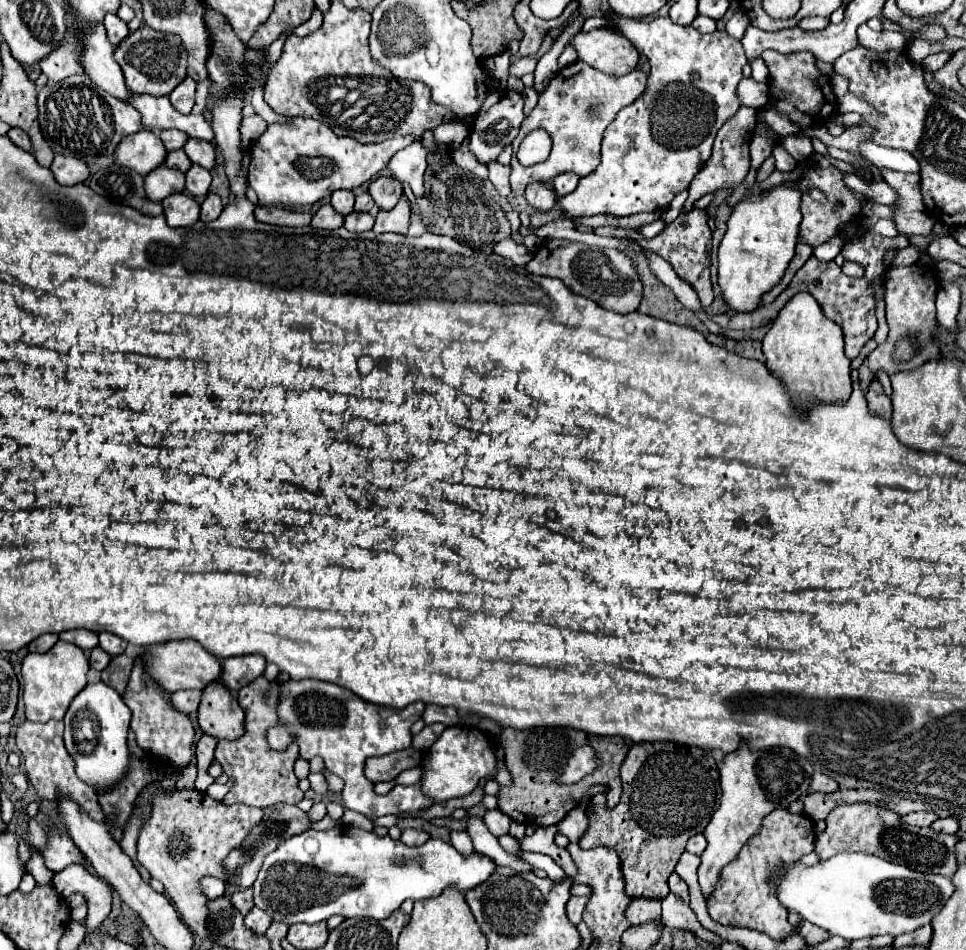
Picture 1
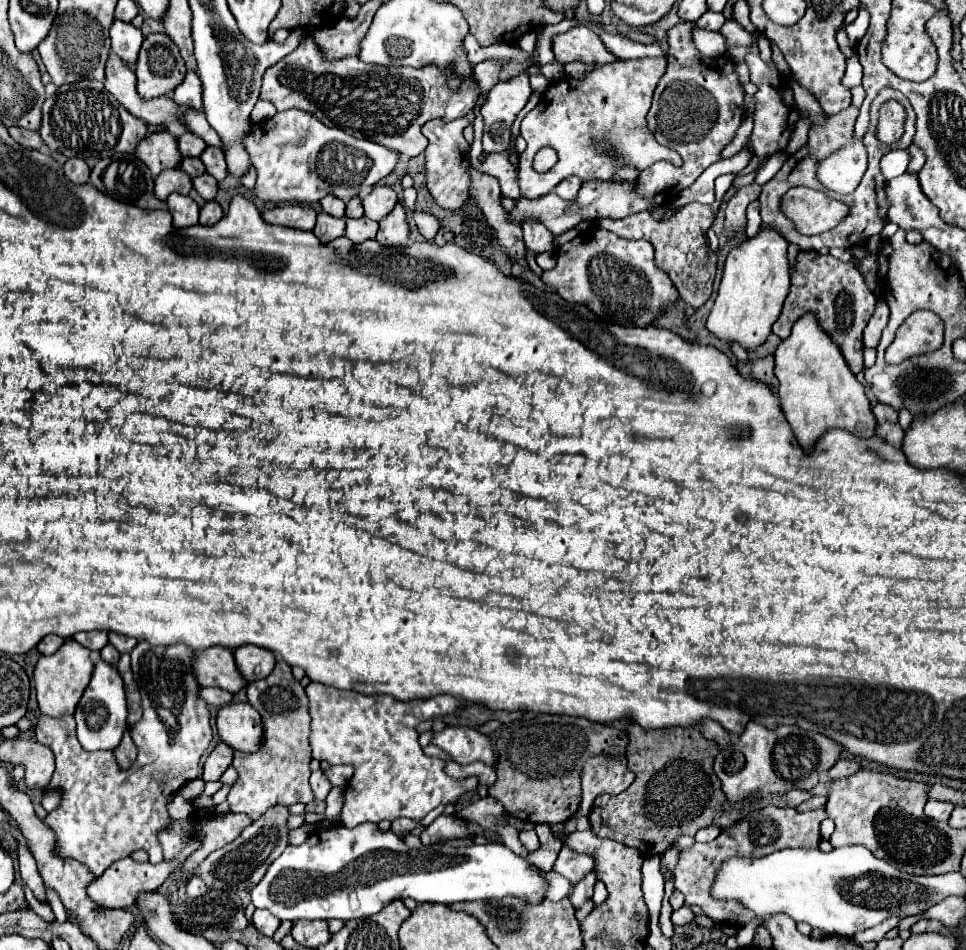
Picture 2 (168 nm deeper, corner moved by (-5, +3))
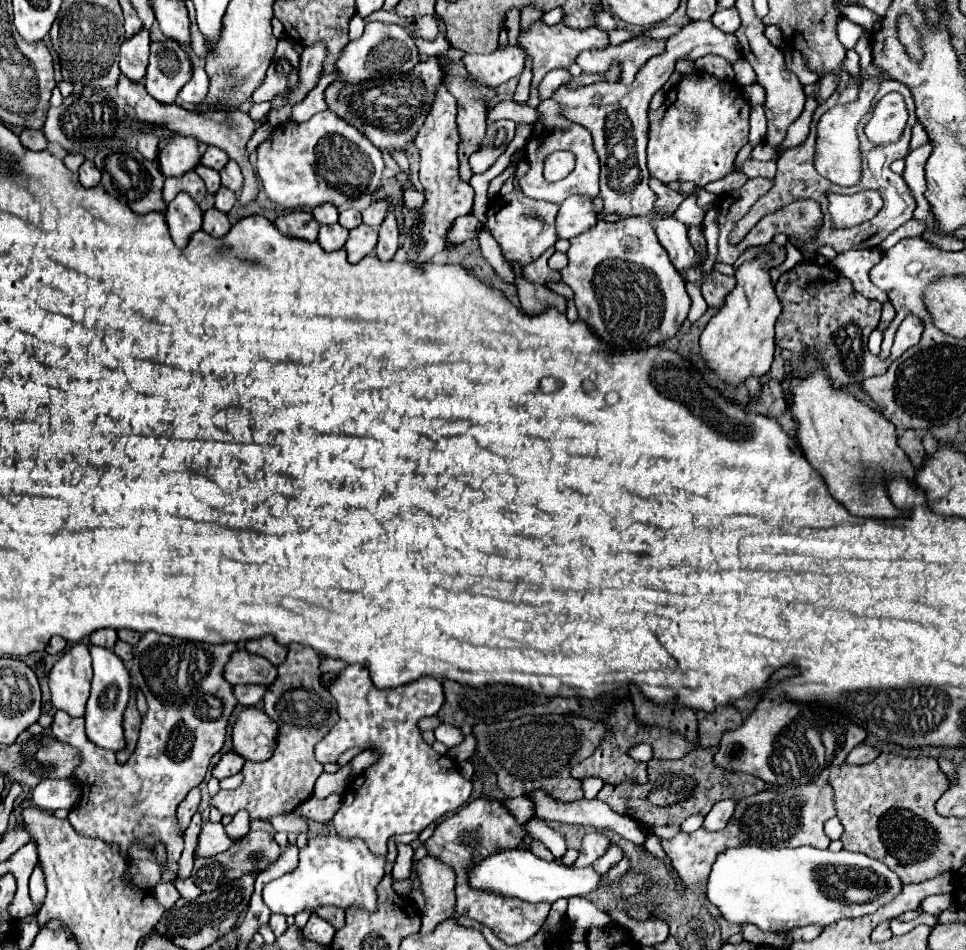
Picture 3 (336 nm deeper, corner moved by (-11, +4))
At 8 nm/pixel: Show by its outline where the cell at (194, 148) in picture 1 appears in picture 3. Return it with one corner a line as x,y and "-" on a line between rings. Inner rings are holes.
228,160
226,168
222,168
220,172
220,178
222,178
222,186
230,188
232,192
238,192
242,188
242,174
238,164
234,164
234,160

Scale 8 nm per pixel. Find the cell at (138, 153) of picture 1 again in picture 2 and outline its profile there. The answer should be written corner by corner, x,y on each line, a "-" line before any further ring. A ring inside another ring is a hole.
156,131
152,135
146,135
144,141
140,141
136,155
148,165
148,169
152,169
154,177
164,169
178,167
182,161
182,155
178,151
178,139
168,131

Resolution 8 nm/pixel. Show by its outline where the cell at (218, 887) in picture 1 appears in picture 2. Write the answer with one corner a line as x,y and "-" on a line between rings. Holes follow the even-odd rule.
200,877
188,879
188,883
186,883
186,895
188,895
188,897
200,897
200,895
204,895
206,891
208,891
208,887
204,885
204,881
200,881

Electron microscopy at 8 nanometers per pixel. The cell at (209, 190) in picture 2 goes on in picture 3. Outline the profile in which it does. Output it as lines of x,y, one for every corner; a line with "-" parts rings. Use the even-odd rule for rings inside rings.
220,186
220,190
216,192
216,204
214,206
218,210
222,210
222,212
230,212
230,208
234,206
234,202
236,202
236,194
230,192
228,188

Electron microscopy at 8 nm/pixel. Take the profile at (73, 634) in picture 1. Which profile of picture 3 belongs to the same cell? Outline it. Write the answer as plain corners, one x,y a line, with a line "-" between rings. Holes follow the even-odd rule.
102,628
102,630
96,630
96,632
90,634
90,644
102,646
102,648
108,648
108,650
114,648
116,640
118,640
118,636
116,636
116,630
112,630
112,628

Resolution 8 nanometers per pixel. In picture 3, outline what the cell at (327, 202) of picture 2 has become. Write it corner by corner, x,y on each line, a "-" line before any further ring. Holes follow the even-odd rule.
322,204
322,206
316,206
312,210
312,216
320,222
320,224
336,224
338,222
338,208
332,206
332,204

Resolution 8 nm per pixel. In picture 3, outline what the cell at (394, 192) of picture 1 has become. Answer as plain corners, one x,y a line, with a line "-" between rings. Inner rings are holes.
386,198
376,200
362,212
362,222
370,224
372,228
378,228
382,224
382,220
386,218
386,212
388,212
388,200

